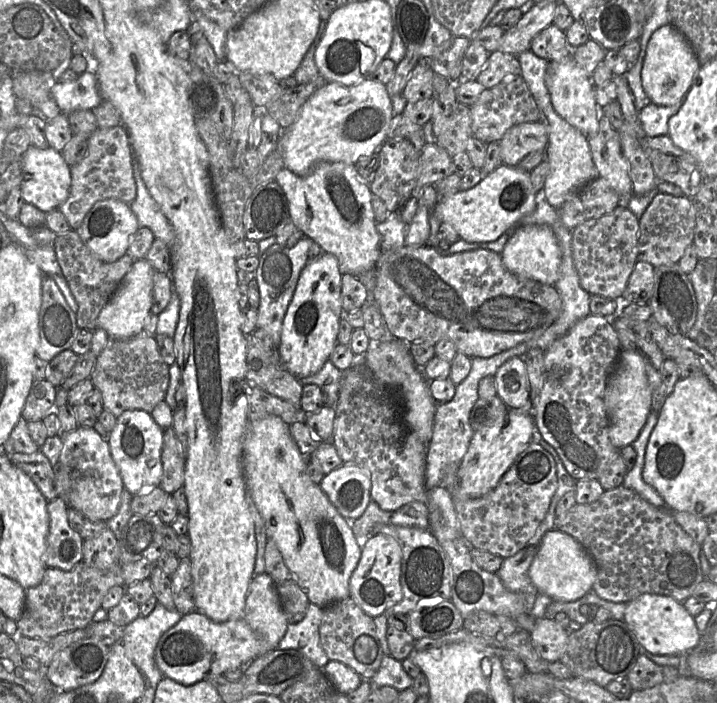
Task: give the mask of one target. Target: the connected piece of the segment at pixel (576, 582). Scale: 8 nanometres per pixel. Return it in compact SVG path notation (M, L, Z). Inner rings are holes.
M553 528L542 537L528 574L538 592L547 595L553 601L571 602L592 590L597 569L589 553L577 540Z

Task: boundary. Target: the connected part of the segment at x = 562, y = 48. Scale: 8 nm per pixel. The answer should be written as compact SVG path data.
M550 25L531 41L530 51L548 61L562 61L574 58L574 49L566 38L565 31Z

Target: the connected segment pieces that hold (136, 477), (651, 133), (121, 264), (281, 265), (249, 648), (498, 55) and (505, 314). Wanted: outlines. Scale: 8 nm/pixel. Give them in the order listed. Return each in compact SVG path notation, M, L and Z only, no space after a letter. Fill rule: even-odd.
M128 410L117 417L116 425L106 440L121 475L124 489L133 496L159 487L163 475L161 461L163 437L164 429L146 411Z
M685 97L678 103L670 106L656 105L649 102L638 111L638 120L643 135L648 137L664 136L668 133L668 121L682 106Z
M70 229L63 234L57 234L53 249L62 274L77 302L77 325L80 329L94 331L97 326L98 316L117 290L125 275L131 268L134 259L129 253L115 262L104 262L99 259L82 241L76 230Z
M303 237L293 247L283 247L277 243L258 255L259 265L254 273L260 294L257 327L265 329L277 346L281 340L283 319L293 298L300 274L308 263L307 254L310 247L311 239Z
M193 611L181 619L160 638L155 649L155 664L164 677L183 685L207 681L228 670L244 668L262 653L262 643L244 618L214 622Z
M496 50L489 53L487 63L477 77L477 82L490 89L508 77L520 75L517 56Z
M405 245L392 252L382 250L376 263L375 271L376 284L370 294L381 311L388 333L405 341L408 344L412 342L427 342L434 345L436 342L442 339L449 339L454 343L458 352L462 352L470 358L491 357L495 354L540 336L556 321L562 309L562 299L554 286L546 285L538 281L511 273L504 266L501 255L487 249L477 249L451 254L441 253L434 247L428 245L419 247Z

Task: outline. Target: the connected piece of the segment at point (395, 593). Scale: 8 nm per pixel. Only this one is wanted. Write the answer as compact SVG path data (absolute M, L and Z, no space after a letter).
M370 535L362 547L359 562L349 580L350 597L370 617L374 618L394 606L402 598L400 583L402 548L391 536Z

